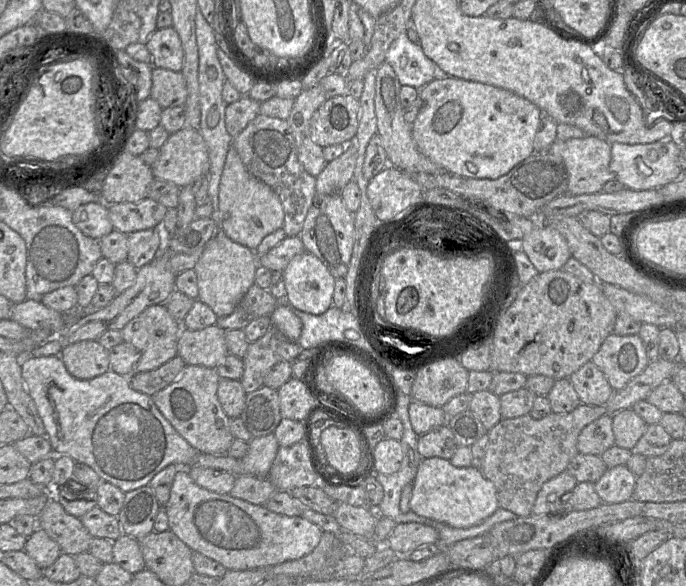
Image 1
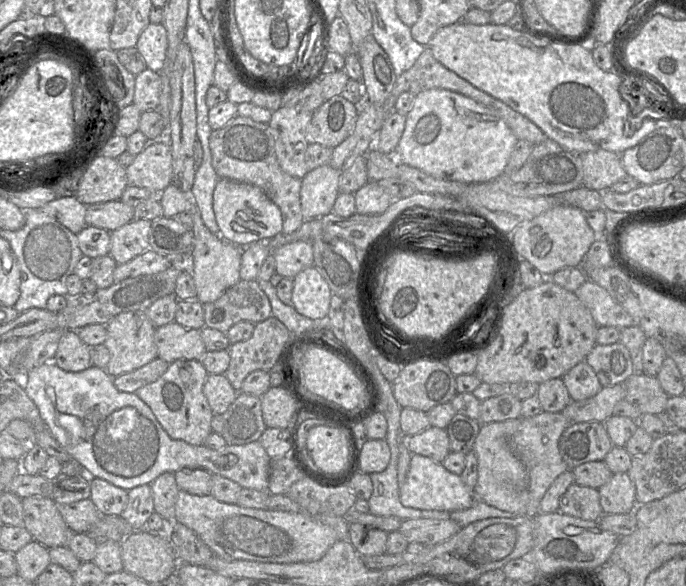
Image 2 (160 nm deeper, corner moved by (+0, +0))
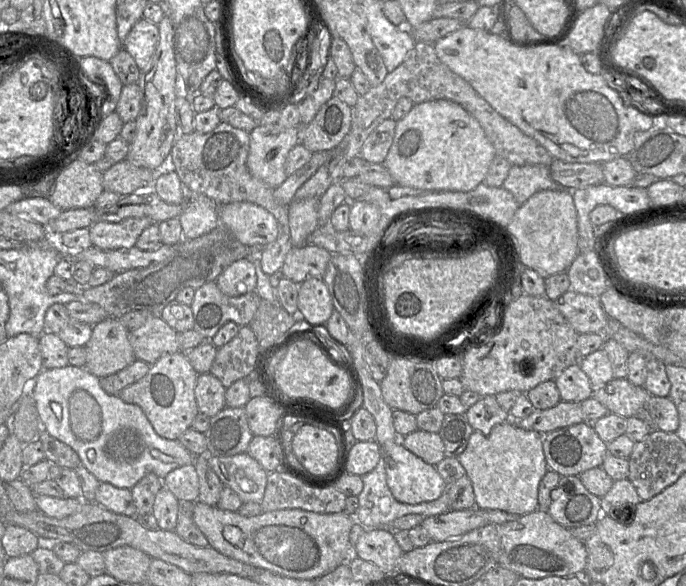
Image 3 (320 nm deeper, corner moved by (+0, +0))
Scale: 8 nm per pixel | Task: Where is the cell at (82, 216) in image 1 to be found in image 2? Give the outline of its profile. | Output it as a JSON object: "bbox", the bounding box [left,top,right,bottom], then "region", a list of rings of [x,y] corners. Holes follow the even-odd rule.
{"bbox":[35,196,87,235],"region":[[[75,196],[56,197],[53,201],[35,209],[53,217],[75,235],[87,226],[85,221],[86,206],[79,202]]]}

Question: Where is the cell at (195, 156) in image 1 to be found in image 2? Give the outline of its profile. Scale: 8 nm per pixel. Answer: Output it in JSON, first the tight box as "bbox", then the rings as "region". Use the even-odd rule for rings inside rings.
{"bbox":[126,140,172,192],"region":[[[166,140],[150,141],[126,167],[128,185],[162,192],[172,182],[170,146]]]}

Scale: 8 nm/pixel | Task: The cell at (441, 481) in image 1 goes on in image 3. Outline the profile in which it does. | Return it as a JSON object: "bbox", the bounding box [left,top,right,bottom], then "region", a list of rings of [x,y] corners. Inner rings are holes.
{"bbox":[381,440,447,505],"region":[[[392,440],[381,444],[381,455],[384,459],[386,480],[393,497],[400,503],[416,505],[438,499],[446,492],[447,484],[435,466],[406,449],[401,440]]]}

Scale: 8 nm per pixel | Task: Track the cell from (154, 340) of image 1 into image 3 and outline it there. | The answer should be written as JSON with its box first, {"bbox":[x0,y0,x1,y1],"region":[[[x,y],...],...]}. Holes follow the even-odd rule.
{"bbox":[84,318,136,379],"region":[[[107,318],[92,326],[91,338],[84,346],[87,354],[85,368],[101,379],[132,364],[136,357],[129,333],[115,318]]]}

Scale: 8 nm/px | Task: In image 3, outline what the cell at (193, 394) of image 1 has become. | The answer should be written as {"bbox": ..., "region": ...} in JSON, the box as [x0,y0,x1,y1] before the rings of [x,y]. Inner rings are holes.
{"bbox":[118,353,199,440],"region":[[[185,353],[166,354],[151,365],[148,373],[139,381],[124,388],[118,396],[126,403],[141,407],[155,432],[162,438],[178,440],[199,413],[195,386],[198,373],[191,366]]]}

